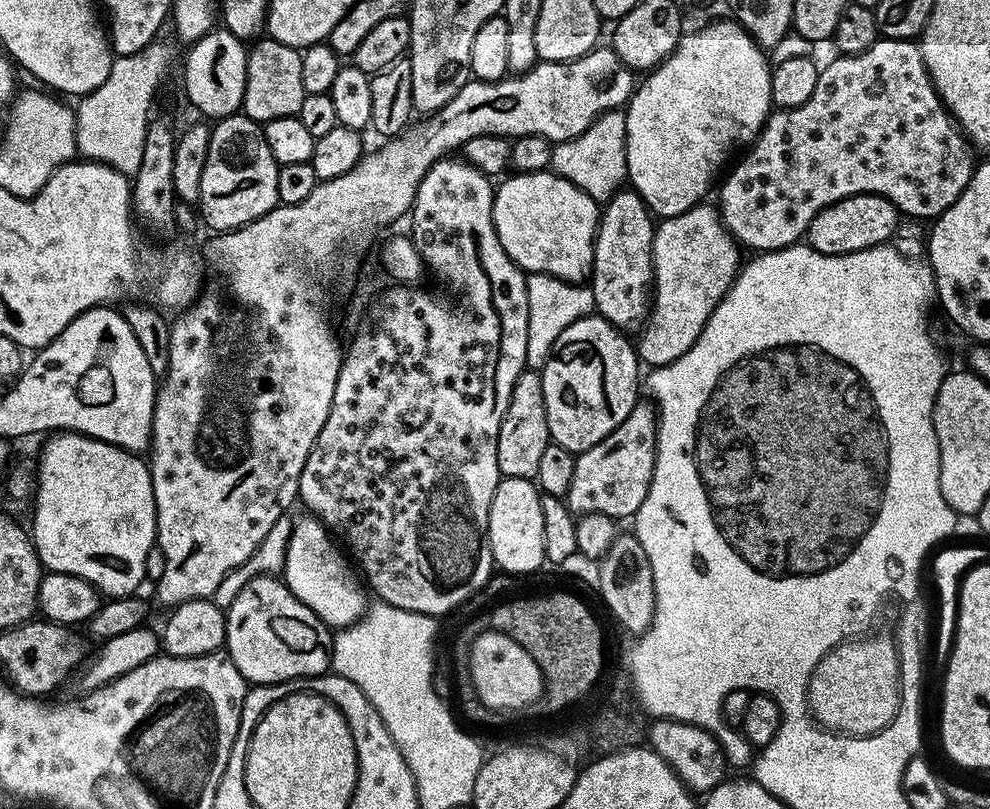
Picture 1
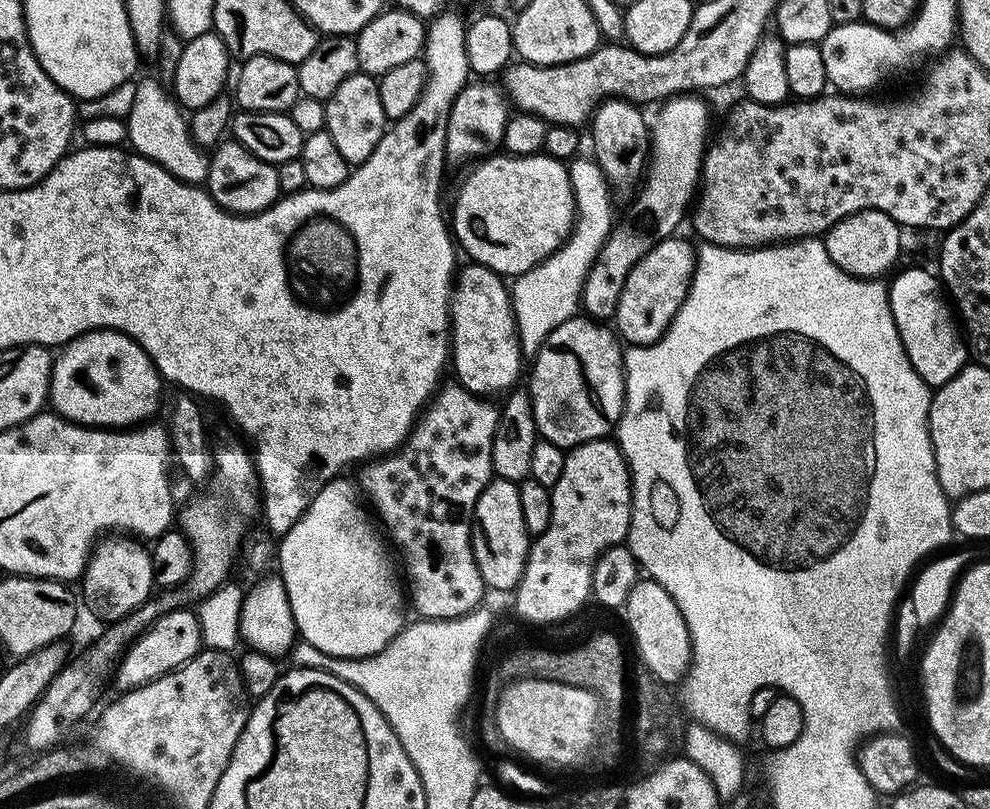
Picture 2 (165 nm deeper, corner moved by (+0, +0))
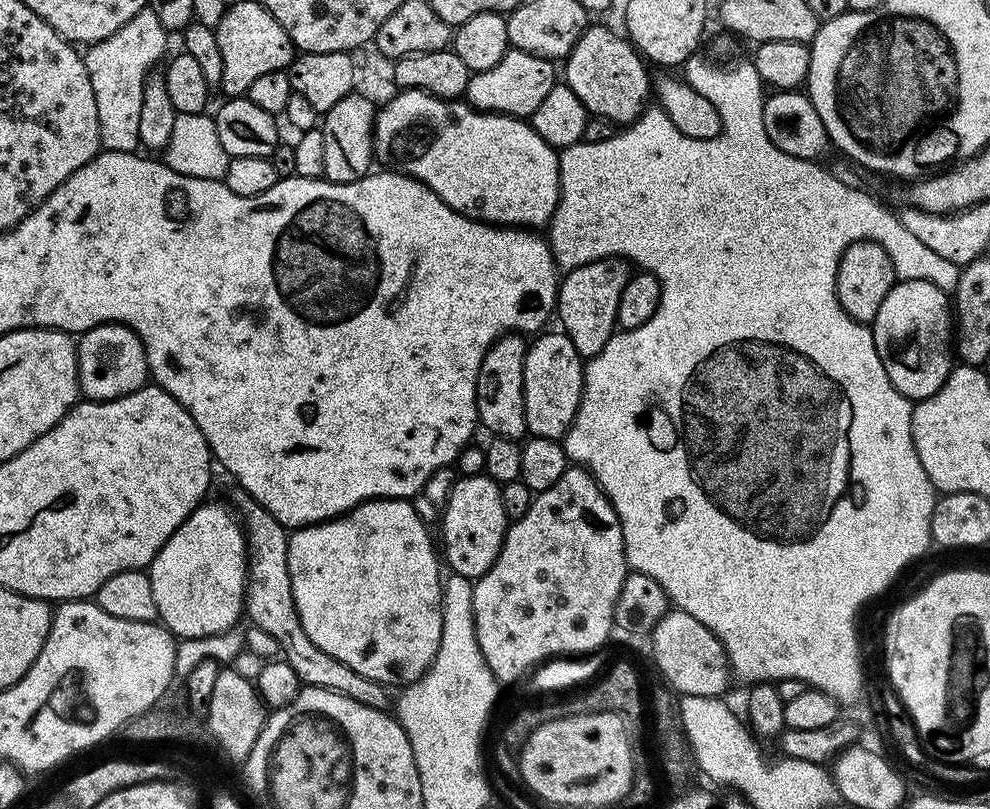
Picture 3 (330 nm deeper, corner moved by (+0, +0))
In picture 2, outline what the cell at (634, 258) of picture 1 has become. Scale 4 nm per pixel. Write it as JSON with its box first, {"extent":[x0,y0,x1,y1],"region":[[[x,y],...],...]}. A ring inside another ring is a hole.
{"extent":[590,98,650,190],"region":[[[608,98],[601,103],[600,107],[590,117],[590,125],[592,124],[592,148],[596,151],[594,159],[597,166],[601,168],[601,172],[609,185],[616,190],[617,188],[630,187],[636,179],[639,181],[650,160],[650,124],[647,119],[644,121],[644,116],[640,112],[643,111],[633,104],[631,100]]]}

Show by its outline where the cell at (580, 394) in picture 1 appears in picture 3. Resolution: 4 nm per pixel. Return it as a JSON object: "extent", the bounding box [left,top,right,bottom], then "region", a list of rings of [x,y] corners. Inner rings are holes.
{"extent":[524,330,584,440],"region":[[[555,330],[549,336],[540,334],[535,337],[536,344],[529,343],[524,360],[524,406],[527,431],[532,436],[560,440],[572,426],[576,411],[580,408],[580,398],[584,387],[582,358],[576,348],[568,341],[563,331]]]}

